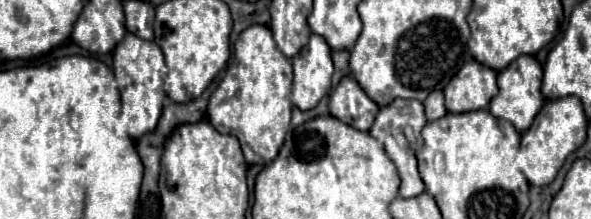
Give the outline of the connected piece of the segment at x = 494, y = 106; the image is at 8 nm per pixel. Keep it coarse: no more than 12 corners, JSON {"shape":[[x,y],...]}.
{"shape":[[520,55],[498,73],[488,111],[530,129],[544,105],[542,67]]}

